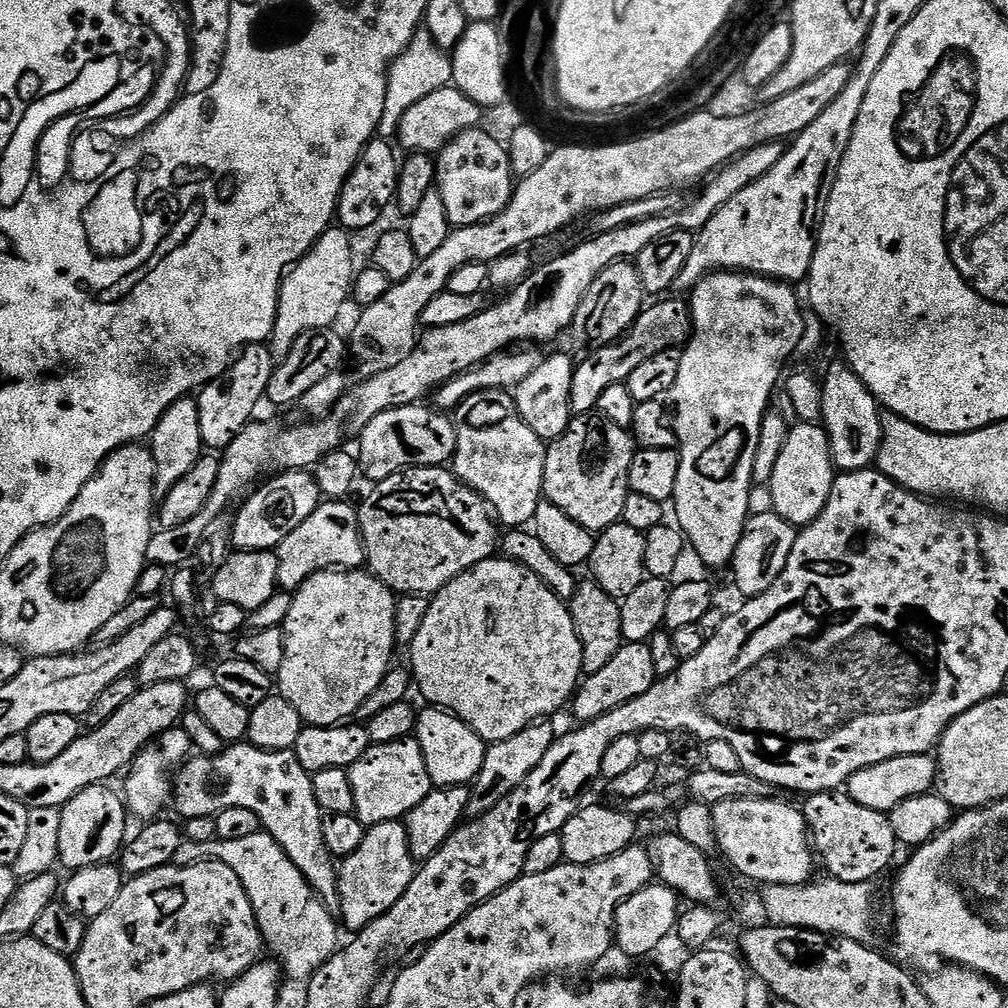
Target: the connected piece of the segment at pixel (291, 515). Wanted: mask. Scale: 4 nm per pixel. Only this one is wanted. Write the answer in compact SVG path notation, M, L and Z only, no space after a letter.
M286 470L274 477L264 486L259 485L244 501L244 506L237 514L232 532L230 531L230 544L233 549L241 552L273 551L314 510L322 503L320 487L315 475L308 470Z

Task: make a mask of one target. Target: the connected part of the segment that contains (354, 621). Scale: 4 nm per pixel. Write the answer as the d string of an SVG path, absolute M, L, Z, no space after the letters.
M329 570L319 572L311 576L301 588L295 589L289 616L282 625L284 641L286 642L286 654L282 658L282 666L278 673L278 692L279 695L286 698L286 702L290 702L290 706L294 706L294 710L298 710L301 721L305 725L330 726L331 724L343 724L349 718L355 717L358 706L362 706L362 702L366 702L366 698L370 698L370 694L374 694L374 690L378 690L378 682L382 682L382 678L394 664L392 648L395 649L397 647L396 602L397 597L392 589L387 588L378 577L367 570Z

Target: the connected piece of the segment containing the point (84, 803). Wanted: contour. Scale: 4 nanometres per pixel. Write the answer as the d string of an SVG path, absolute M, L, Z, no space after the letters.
M95 784L70 798L64 807L60 809L62 826L58 830L58 854L60 855L59 863L65 864L68 870L85 868L86 866L98 866L115 861L119 857L121 848L126 843L124 831L128 828L129 813L126 811L125 801L122 799L119 791L111 792L108 786L104 784Z

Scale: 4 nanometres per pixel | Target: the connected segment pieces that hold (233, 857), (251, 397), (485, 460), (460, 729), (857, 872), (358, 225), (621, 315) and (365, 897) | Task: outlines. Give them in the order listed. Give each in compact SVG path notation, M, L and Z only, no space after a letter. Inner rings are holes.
M263 830L250 834L250 838L217 838L205 844L195 844L193 840L185 839L178 846L178 854L174 854L172 864L185 868L209 858L230 866L230 870L238 874L238 882L242 882L250 898L250 906L265 945L280 955L278 958L282 963L283 975L301 982L311 980L314 973L338 950L337 921L310 887L302 870L298 870L298 866L294 866L291 858L284 853L282 846L278 846L276 839Z
M267 343L250 344L240 349L233 359L228 371L219 382L213 382L199 393L198 422L202 422L202 438L204 447L208 450L223 450L242 434L248 424L253 423L256 407L267 397L270 378L278 367L278 361L272 356L271 347ZM201 395L201 396L200 396Z
M487 388L470 394L455 408L454 423L456 452L450 461L452 473L483 498L505 529L520 530L531 525L544 494L546 444L522 422L513 393Z
M428 706L425 707L425 709L425 712L421 711L416 717L416 731L414 733L414 739L417 740L420 744L420 749L422 750L422 758L426 758L426 770L430 774L433 785L438 788L454 788L457 786L471 785L473 781L475 781L478 770L482 770L482 758L484 757L484 750L486 747L485 740L483 740L483 738L481 738L481 736L478 735L478 733L475 732L475 730L473 730L466 722L459 720L453 712L446 712L444 709L435 706Z
M833 790L830 792L814 792L807 797L808 800L802 804L804 820L808 823L808 834L815 855L824 863L824 868L833 880L850 882L862 882L867 884L875 881L875 876L880 876L892 864L896 856L898 841L894 834L894 826L891 819L885 813L878 810L866 810L866 806L858 806L854 798L850 798L847 791Z
M374 138L369 142L344 184L336 214L339 227L347 228L349 233L357 234L356 232L362 231L363 228L374 227L383 218L384 211L393 207L402 160L401 157L396 157L397 149L392 149L387 143L391 144L384 138Z
M625 261L612 264L594 280L594 285L590 286L590 290L579 304L578 313L575 314L570 329L571 335L574 334L586 348L594 350L613 344L631 328L643 311L645 302L646 293L635 265Z
M391 820L371 825L362 838L362 846L354 854L343 857L338 868L340 877L339 919L355 934L386 914L406 894L410 882L418 871L417 861L410 854L410 842L403 823ZM344 864L344 865L343 865Z

